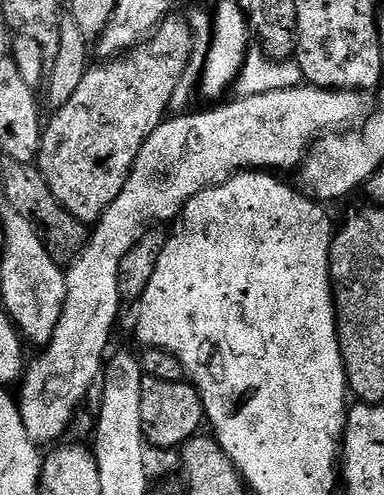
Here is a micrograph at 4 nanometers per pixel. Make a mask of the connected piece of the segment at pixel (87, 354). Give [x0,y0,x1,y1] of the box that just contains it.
[16,87,367,447]

